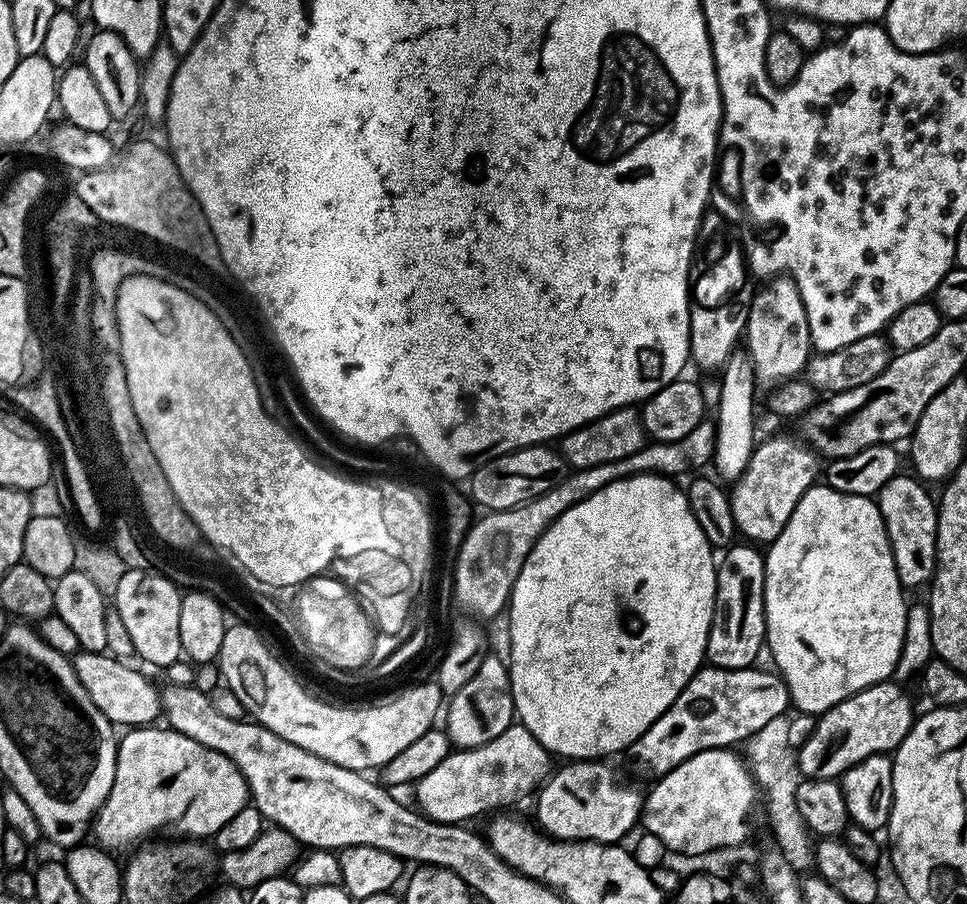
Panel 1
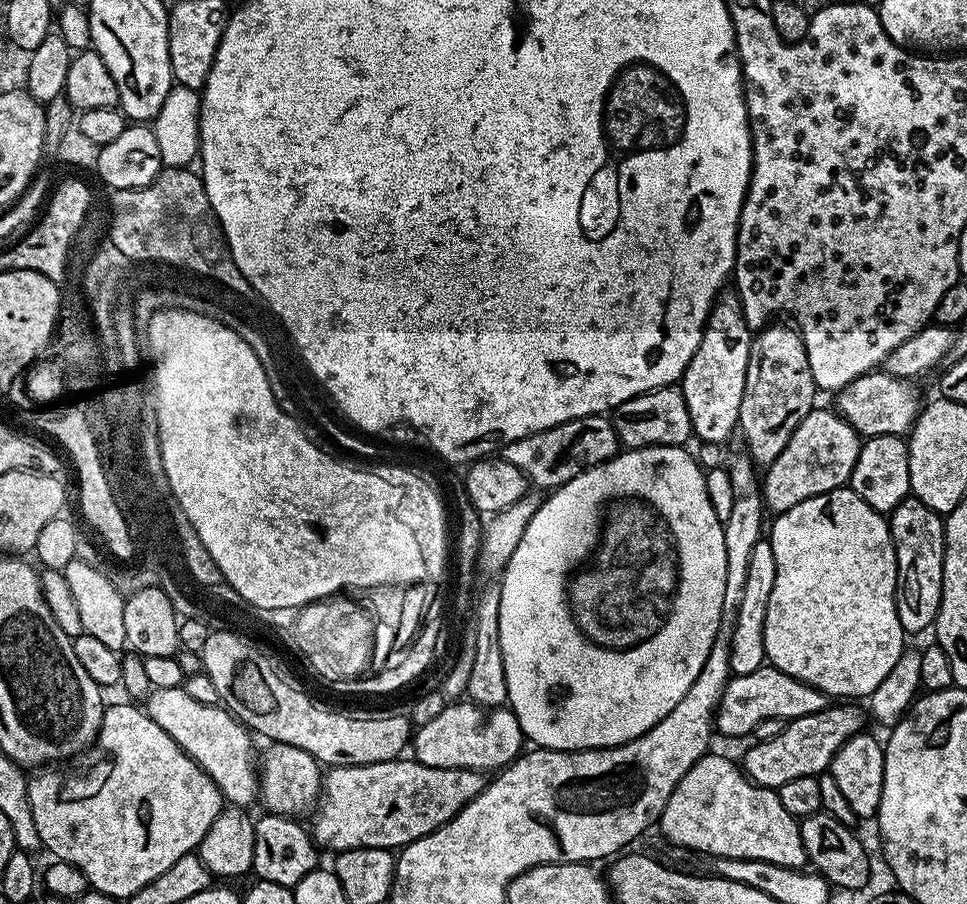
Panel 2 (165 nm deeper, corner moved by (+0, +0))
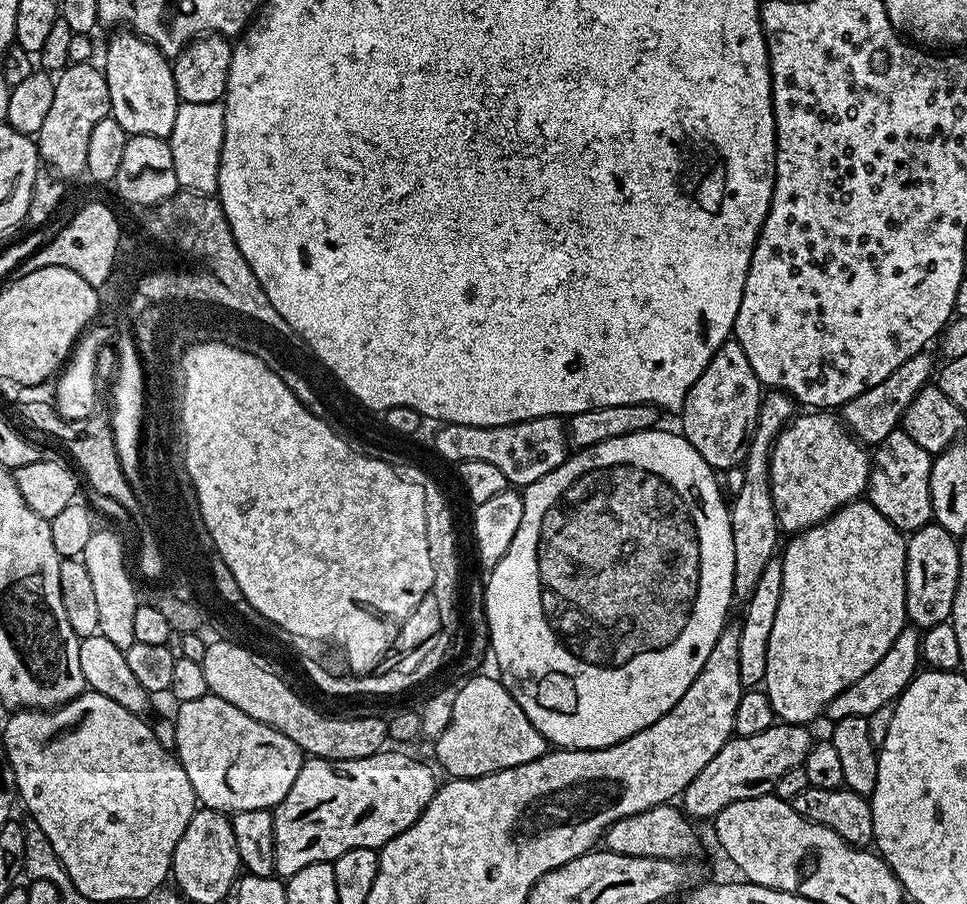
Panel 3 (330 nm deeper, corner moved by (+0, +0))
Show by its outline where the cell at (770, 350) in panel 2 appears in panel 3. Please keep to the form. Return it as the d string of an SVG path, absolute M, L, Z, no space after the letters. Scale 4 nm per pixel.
M779 390L765 391L760 397L756 429L752 431L752 438L743 451L742 467L745 478L742 490L731 497L728 510L730 530L734 538L732 594L740 602L746 602L750 594L754 594L754 586L758 586L758 578L762 578L762 570L766 570L766 562L773 560L778 552L776 539L782 536L782 529L776 520L774 500L770 490L770 458L778 434L788 425L788 421L794 415L792 407L794 407L794 401L788 393Z

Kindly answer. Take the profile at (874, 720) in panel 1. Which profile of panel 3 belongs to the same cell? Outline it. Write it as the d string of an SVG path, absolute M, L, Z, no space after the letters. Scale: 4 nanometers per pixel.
M776 722L772 727L750 737L733 735L726 746L722 746L722 750L718 750L718 754L706 762L706 770L702 770L702 774L698 774L698 778L694 778L694 782L690 782L684 791L683 811L697 821L711 821L722 810L726 810L730 802L775 793L778 778L782 778L786 770L801 767L806 754L812 749L814 736L808 731L803 724Z

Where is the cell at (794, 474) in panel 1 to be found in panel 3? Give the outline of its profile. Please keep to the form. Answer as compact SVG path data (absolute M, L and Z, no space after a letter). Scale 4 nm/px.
M925 350L914 354L909 360L902 362L902 366L898 366L898 370L890 374L890 378L878 382L878 386L870 386L870 390L858 394L858 398L843 404L842 419L848 431L857 440L868 446L875 446L886 438L886 434L901 427L904 411L910 406L910 402L914 402L914 398L923 388L929 387L933 379L934 368L932 372L930 353L931 351Z

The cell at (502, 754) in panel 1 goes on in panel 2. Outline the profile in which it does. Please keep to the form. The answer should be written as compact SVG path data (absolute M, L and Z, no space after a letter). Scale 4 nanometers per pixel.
M415 758L404 759L377 764L346 764L327 769L322 780L322 795L310 823L312 838L321 849L333 848L336 854L355 848L399 850L450 822L450 818L459 814L462 806L484 791L486 776L483 771L475 768L431 768L418 763Z

